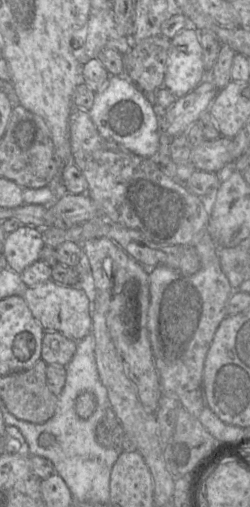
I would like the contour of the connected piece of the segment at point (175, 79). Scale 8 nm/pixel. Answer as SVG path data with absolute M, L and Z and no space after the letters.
M188 26L170 40L163 86L179 98L192 91L208 75L199 32Z

